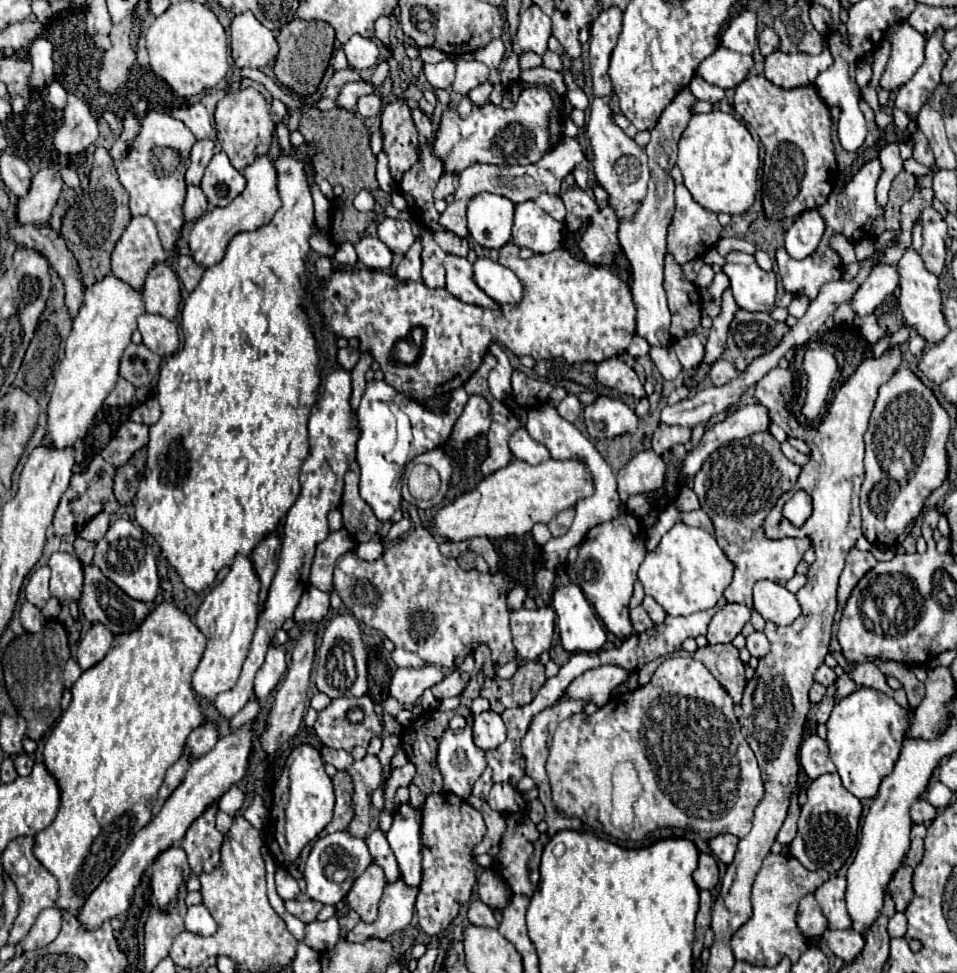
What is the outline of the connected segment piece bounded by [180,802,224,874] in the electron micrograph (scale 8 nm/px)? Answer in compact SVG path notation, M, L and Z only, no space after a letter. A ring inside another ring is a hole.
M214 802L204 810L202 816L198 816L190 824L186 836L180 842L180 846L188 854L188 864L190 864L192 874L200 874L204 860L208 860L212 856L212 852L220 850L220 846L222 846L224 836L214 826L216 812L218 812L218 804Z

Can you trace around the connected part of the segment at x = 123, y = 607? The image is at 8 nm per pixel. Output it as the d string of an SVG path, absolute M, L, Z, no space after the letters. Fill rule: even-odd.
M94 564L82 566L84 568L84 590L78 600L78 606L82 608L82 614L88 622L104 622L112 634L126 634L132 632L146 616L148 616L148 606L144 602L138 602L130 598L126 592L122 592L112 580L108 580L102 570Z

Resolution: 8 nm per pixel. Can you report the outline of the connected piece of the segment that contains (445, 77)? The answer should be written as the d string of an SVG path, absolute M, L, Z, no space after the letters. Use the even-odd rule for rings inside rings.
M446 58L438 64L426 64L424 74L434 88L450 88L456 76L456 60Z

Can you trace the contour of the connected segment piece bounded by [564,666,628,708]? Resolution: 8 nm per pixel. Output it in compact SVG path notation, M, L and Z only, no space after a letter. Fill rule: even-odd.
M600 666L574 678L572 684L566 688L564 698L588 700L598 708L602 708L608 702L610 692L616 686L620 686L626 678L628 678L628 672L620 670L618 666Z

